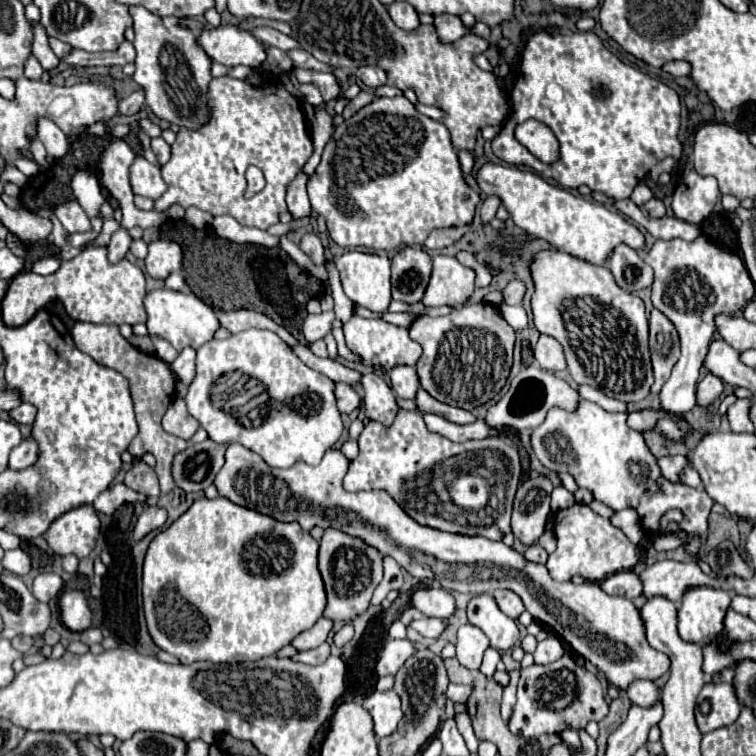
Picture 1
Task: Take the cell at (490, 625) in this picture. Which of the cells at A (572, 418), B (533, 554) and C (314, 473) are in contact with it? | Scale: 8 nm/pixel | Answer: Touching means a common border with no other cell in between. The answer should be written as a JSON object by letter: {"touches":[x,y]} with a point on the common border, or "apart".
{"A":"apart","B":"apart","C":{"touches":[484,592]}}

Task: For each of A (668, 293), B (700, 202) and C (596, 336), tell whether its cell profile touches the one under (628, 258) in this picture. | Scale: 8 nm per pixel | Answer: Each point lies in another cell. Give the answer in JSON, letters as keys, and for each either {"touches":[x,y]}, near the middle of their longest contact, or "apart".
{"A":{"touches":[651,267]},"B":"apart","C":{"touches":[616,281]}}

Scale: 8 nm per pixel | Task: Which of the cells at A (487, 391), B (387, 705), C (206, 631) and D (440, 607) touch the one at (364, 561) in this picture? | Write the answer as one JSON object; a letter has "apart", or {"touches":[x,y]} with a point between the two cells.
{"A":"apart","B":"apart","C":{"touches":[322,579]},"D":"apart"}

